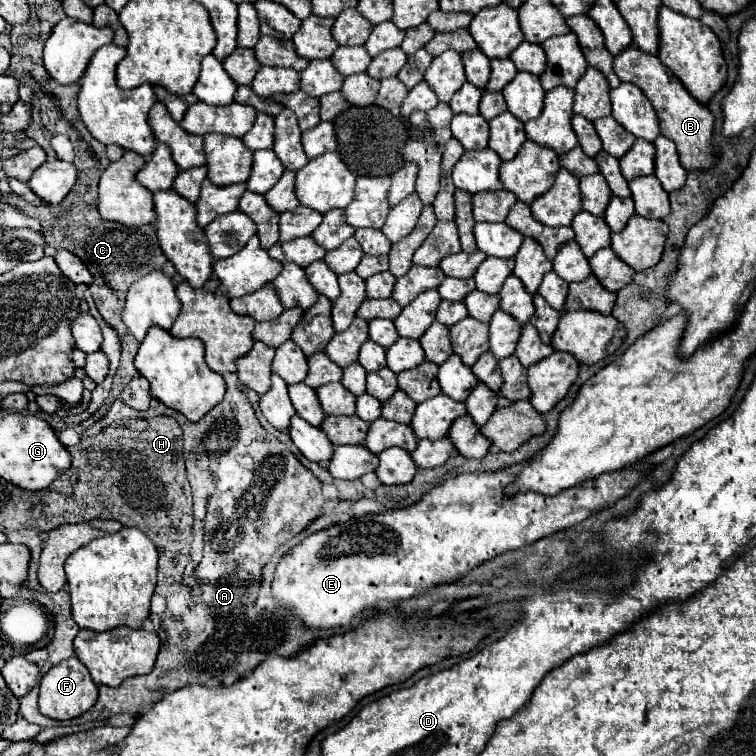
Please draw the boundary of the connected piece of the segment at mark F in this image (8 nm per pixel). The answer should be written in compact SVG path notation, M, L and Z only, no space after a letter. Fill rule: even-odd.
M66 658L60 664L52 666L40 682L40 698L38 698L38 708L44 716L54 718L54 720L70 720L94 706L98 700L98 684L90 678L88 668L76 658Z

